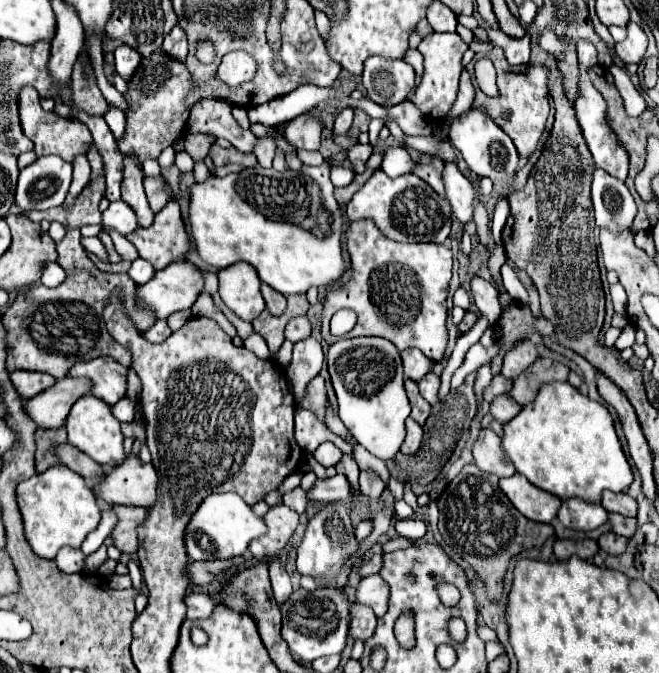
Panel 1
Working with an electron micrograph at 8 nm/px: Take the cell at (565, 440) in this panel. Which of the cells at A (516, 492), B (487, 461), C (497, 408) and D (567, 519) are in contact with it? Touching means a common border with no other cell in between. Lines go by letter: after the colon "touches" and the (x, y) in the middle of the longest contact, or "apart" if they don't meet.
A: touches (538, 487)
B: touches (507, 455)
C: touches (515, 415)
D: touches (582, 499)

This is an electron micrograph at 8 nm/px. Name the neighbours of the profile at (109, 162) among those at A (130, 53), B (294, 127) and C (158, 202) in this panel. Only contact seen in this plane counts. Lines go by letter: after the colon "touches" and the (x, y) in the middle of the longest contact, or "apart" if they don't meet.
A: apart
B: apart
C: apart

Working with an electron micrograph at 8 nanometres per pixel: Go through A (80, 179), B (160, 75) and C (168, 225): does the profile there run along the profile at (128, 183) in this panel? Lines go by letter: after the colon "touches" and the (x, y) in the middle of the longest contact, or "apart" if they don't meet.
A: apart
B: touches (135, 154)
C: touches (150, 224)

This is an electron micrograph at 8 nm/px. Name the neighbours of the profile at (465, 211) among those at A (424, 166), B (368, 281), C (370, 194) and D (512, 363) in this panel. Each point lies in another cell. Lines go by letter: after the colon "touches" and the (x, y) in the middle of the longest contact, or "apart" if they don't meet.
A: touches (442, 180)
B: apart
C: touches (449, 204)
D: apart

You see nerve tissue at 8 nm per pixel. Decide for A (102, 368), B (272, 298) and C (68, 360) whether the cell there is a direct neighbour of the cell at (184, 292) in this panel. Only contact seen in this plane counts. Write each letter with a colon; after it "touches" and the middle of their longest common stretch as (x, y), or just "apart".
A: apart
B: apart
C: touches (142, 306)

